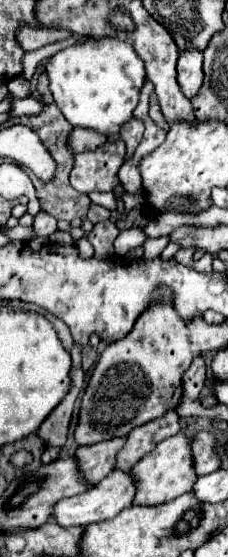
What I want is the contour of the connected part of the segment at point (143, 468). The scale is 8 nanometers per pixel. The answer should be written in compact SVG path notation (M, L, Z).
M185 425L175 437L161 441L151 453L147 453L131 469L133 477L137 479L137 495L133 501L135 505L159 505L193 489L193 481L197 481L197 471L193 465L191 443L193 443L193 437L187 435L187 425Z

